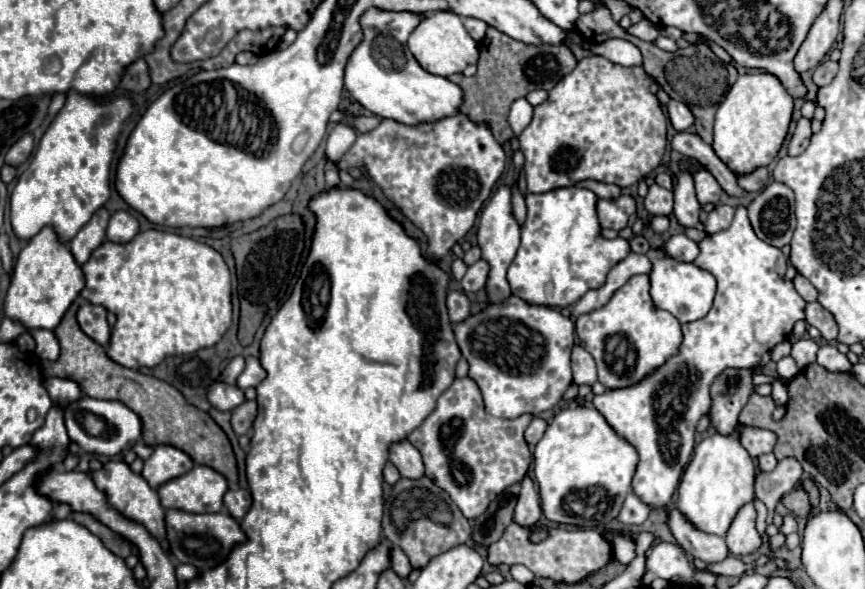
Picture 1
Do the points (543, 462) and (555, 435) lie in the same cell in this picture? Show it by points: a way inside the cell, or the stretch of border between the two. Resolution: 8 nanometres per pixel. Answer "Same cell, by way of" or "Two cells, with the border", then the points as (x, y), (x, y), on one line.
Same cell, by way of (544, 454)

